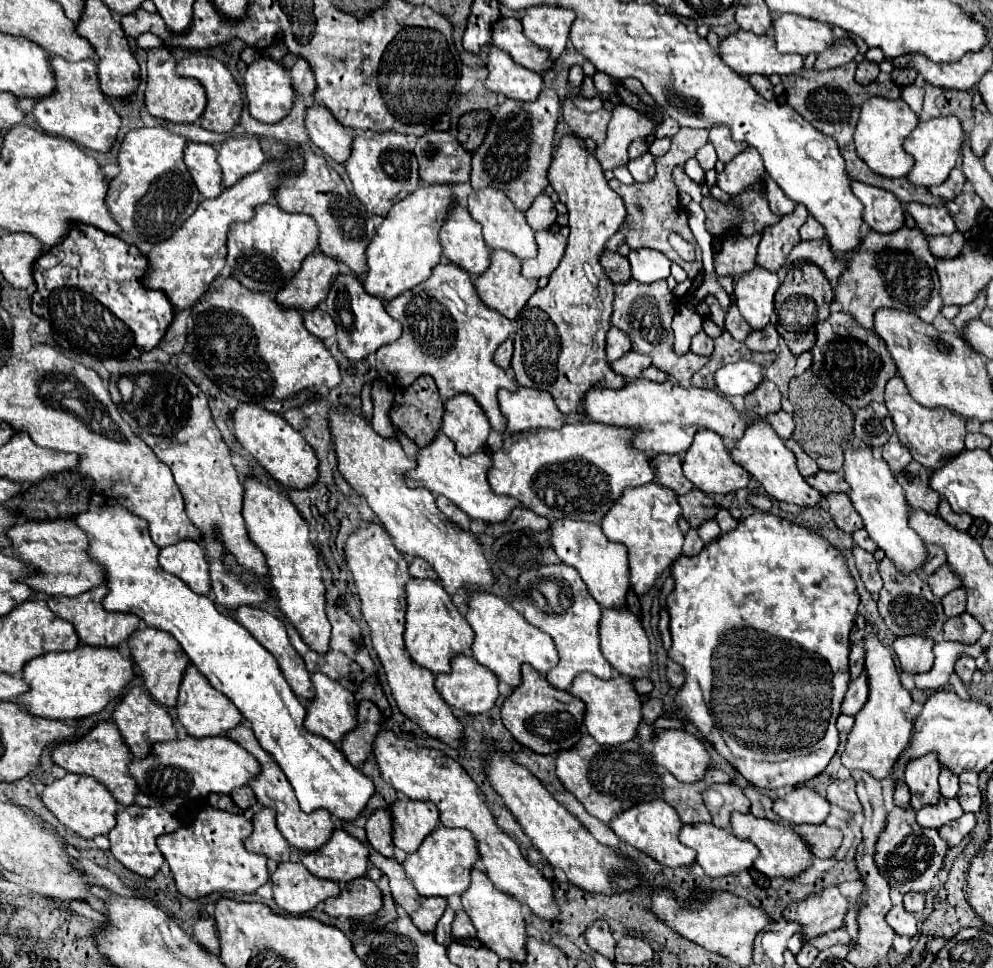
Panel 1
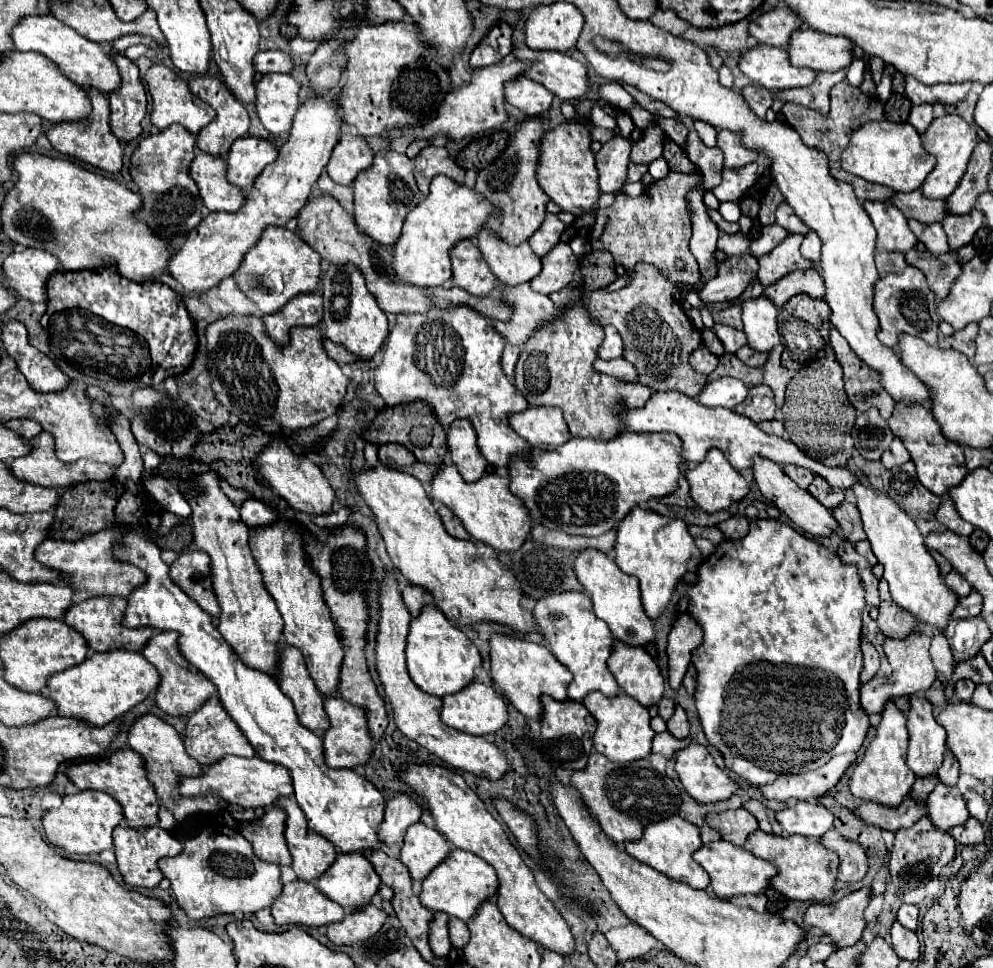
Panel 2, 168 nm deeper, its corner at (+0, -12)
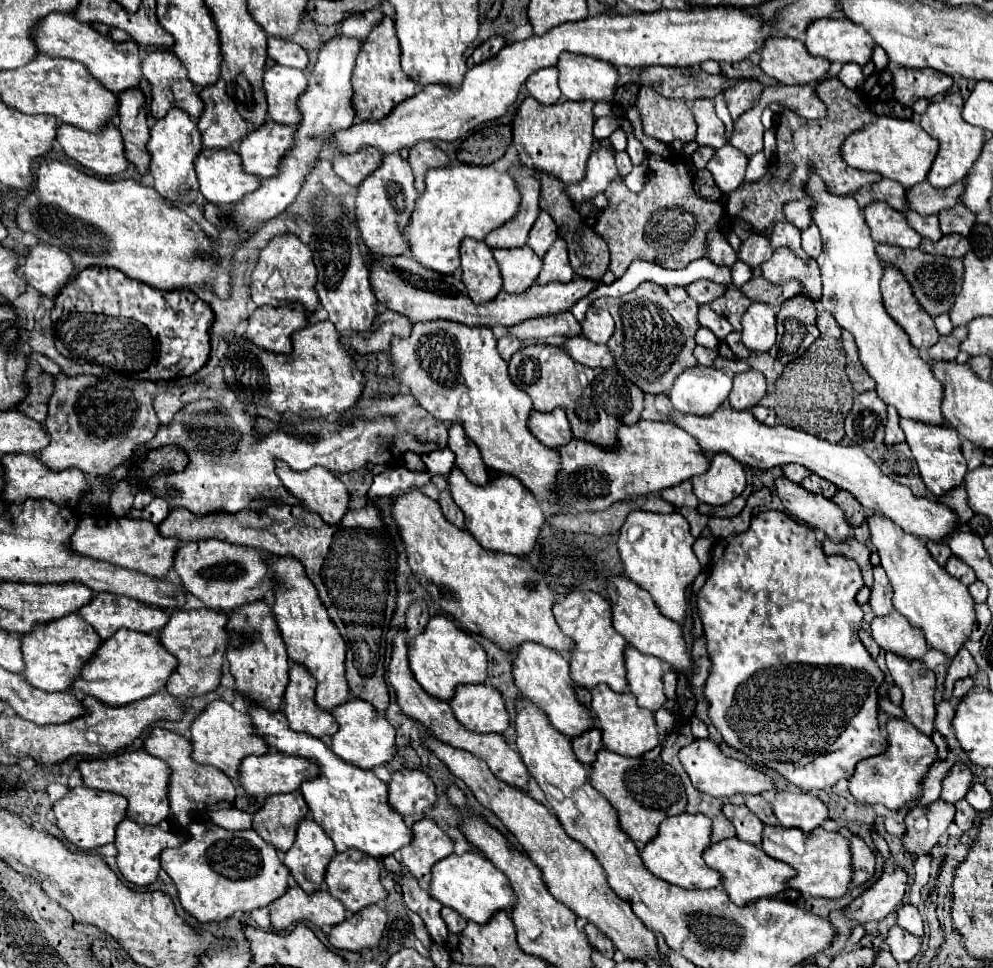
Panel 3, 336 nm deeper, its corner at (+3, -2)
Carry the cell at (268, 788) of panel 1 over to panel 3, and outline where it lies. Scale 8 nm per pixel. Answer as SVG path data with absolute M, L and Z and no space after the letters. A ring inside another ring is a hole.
M306 816L300 820L296 842L286 852L284 864L306 892L314 892L322 886L326 866L334 854L334 842L324 830L320 830L320 826L316 826L316 822L312 822L310 816Z

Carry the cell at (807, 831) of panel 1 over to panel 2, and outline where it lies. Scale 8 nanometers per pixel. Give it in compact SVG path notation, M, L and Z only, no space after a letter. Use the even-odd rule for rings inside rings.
M829 830L823 838L821 838L823 846L827 846L829 850L837 852L839 854L839 874L837 874L837 880L843 882L843 884L851 884L851 882L859 882L867 870L869 870L869 860L867 860L867 854L865 850L851 842L851 840L845 840L843 836L839 836L835 830Z

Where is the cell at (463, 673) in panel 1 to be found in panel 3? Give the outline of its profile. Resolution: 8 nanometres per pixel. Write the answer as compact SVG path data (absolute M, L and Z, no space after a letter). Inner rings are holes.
M488 684L460 686L450 706L456 720L472 732L502 734L510 726L510 714L502 694Z

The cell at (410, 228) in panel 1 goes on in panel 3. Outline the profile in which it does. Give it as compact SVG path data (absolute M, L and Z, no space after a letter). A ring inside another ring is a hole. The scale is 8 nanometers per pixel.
M466 164L450 166L450 168L432 168L426 174L426 190L416 200L412 218L408 220L408 226L404 226L402 234L408 238L410 252L416 262L440 274L452 274L460 266L458 246L462 238L470 236L474 240L484 240L490 230L508 222L518 212L518 206L520 206L520 194L512 184L508 172L498 172L492 166L480 168L480 166L466 166Z

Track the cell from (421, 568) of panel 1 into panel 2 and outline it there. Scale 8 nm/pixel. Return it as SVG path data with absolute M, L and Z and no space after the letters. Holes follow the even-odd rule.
M403 586L403 588L401 588L401 596L403 596L405 606L407 606L407 610L411 612L413 618L415 618L425 606L433 604L431 592L427 592L427 590L423 590L423 588L417 588L417 586Z

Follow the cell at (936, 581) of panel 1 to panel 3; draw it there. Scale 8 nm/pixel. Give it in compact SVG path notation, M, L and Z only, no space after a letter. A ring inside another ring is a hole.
M950 556L950 560L946 562L946 566L944 566L954 578L958 578L962 584L972 584L972 582L976 582L976 574L974 574L974 570L968 566L968 564L964 564L960 558L956 558L956 556Z

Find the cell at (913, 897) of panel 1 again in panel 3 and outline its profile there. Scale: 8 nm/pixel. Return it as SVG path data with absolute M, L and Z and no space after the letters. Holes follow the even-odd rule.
M902 904L898 908L898 924L908 930L910 934L916 934L916 936L922 936L924 934L924 928L922 928L922 916L918 912L916 906L912 904Z

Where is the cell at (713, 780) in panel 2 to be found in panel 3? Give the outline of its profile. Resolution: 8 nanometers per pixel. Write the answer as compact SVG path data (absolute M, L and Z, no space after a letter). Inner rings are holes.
M696 738L688 746L684 746L678 756L680 756L680 762L682 762L684 770L688 772L694 788L708 796L728 798L734 794L762 794L766 790L774 790L774 782L770 778L766 778L762 772L754 770L752 766L748 766L740 760L724 756L710 738Z

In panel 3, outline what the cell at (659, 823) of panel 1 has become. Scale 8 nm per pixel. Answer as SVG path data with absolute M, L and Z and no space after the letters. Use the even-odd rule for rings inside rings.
M682 812L678 816L666 818L660 824L654 840L644 844L644 848L640 850L640 858L652 874L664 878L666 882L682 888L714 888L720 884L720 874L708 868L702 860L702 850L710 846L710 832L710 820L704 814Z

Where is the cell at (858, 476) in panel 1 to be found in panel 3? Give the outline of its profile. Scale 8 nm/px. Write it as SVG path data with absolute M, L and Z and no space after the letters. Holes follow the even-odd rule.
M872 512L868 518L870 540L876 546L882 568L888 574L888 580L894 590L894 608L908 618L912 626L918 626L930 648L946 652L950 658L964 646L974 626L974 602L968 588L952 578L928 552L924 542L914 534L900 530L890 518L884 518L880 512Z

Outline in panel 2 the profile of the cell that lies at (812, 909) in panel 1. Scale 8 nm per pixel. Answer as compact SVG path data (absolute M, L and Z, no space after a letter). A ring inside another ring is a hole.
M861 888L835 904L811 904L805 912L805 922L821 928L839 948L855 946L865 930L863 912L869 900L871 888Z

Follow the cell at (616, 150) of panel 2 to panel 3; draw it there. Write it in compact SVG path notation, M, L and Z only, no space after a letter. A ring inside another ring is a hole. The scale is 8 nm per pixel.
M600 146L590 154L584 180L568 188L568 194L572 196L574 202L590 200L598 192L604 192L608 188L608 184L618 176L614 156L616 156L614 146Z

